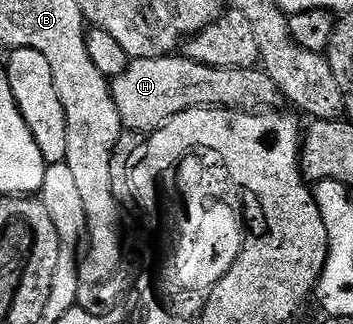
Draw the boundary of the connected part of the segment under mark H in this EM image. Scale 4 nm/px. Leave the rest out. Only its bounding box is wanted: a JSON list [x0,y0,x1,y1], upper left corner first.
[111,55,282,135]

